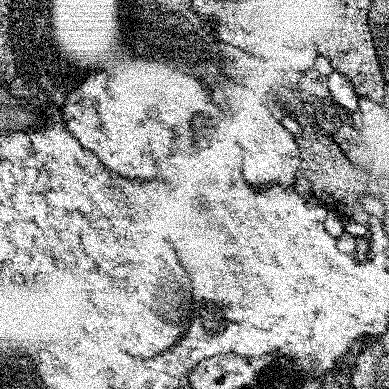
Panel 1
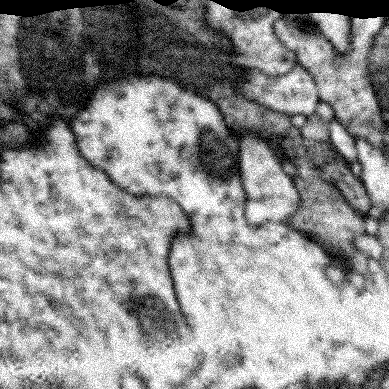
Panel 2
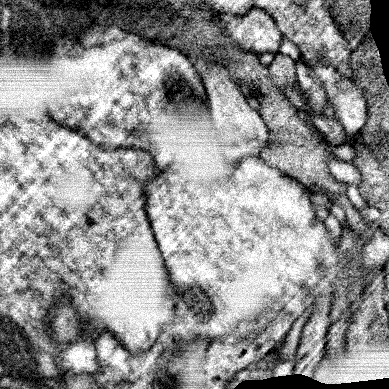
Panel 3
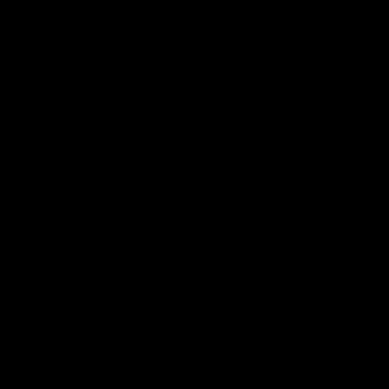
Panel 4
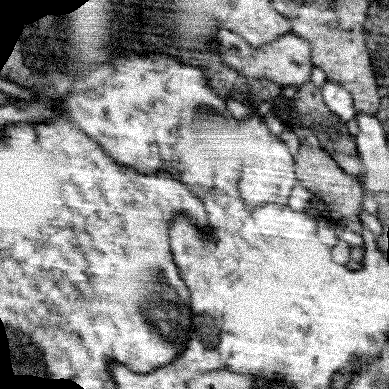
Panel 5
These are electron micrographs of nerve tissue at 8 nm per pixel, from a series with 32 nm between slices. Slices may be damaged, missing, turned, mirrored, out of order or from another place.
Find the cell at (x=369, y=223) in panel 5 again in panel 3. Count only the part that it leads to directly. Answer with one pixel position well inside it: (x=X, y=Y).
(x=345, y=171)

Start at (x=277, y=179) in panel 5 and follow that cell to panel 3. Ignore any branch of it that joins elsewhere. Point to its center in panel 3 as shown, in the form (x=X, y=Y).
(x=243, y=132)

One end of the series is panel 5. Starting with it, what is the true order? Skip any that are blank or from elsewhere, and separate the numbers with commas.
5, 1, 2, 3

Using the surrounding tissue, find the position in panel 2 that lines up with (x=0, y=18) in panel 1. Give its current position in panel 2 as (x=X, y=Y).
(x=10, y=39)

